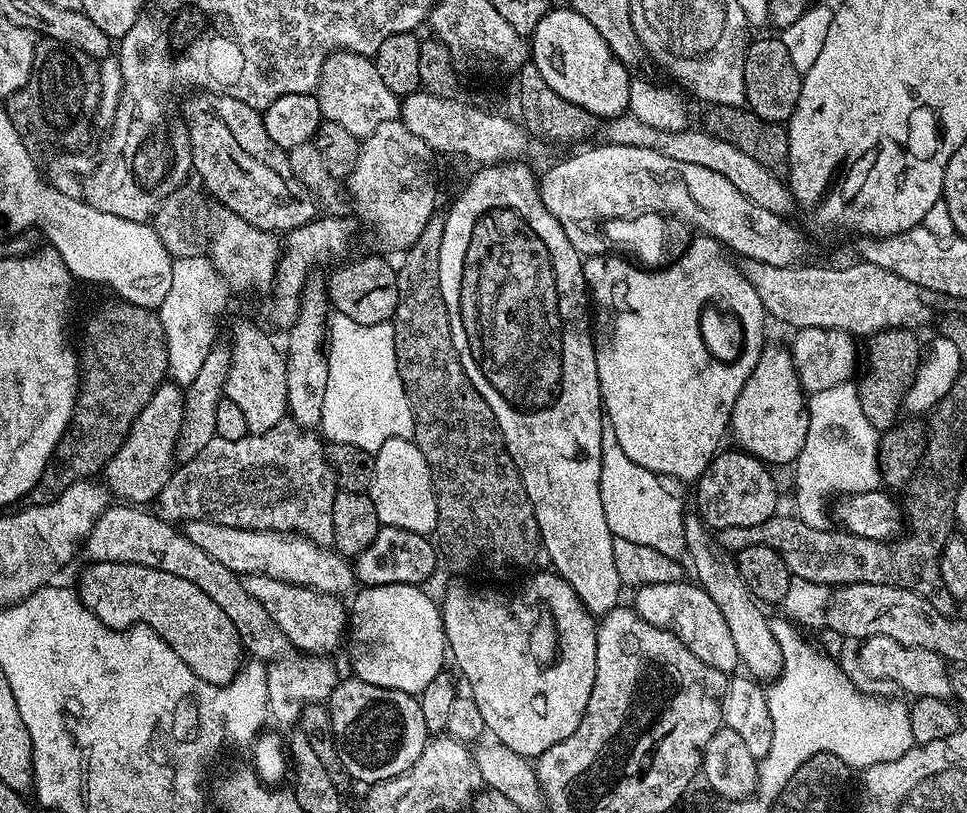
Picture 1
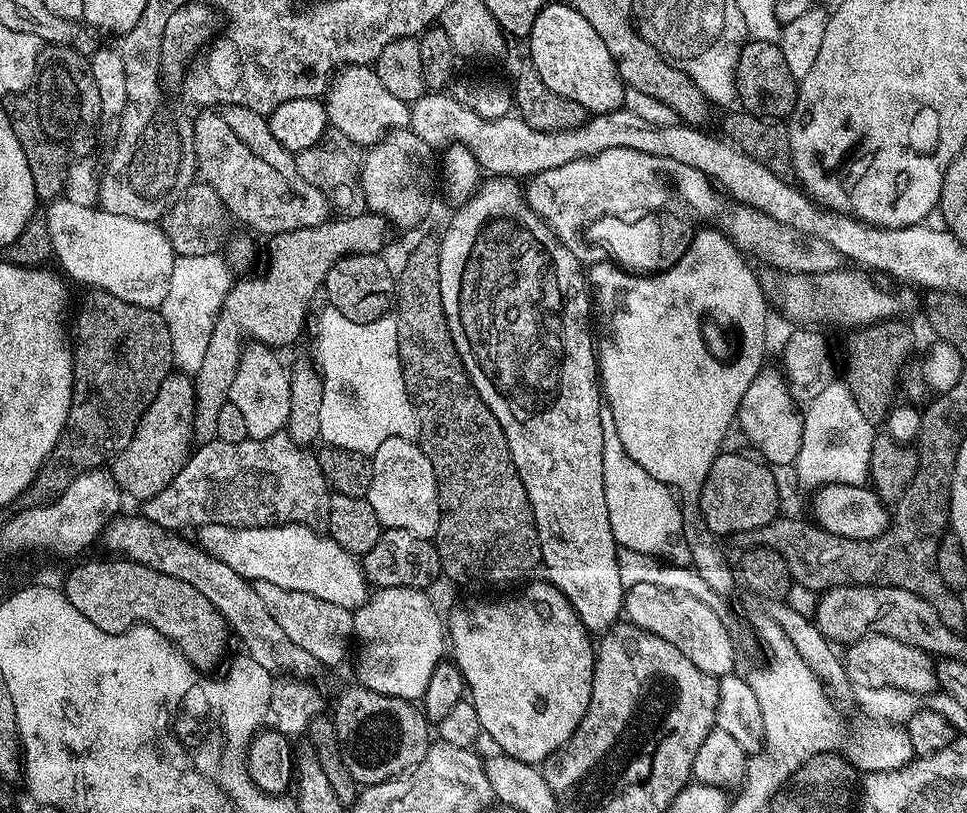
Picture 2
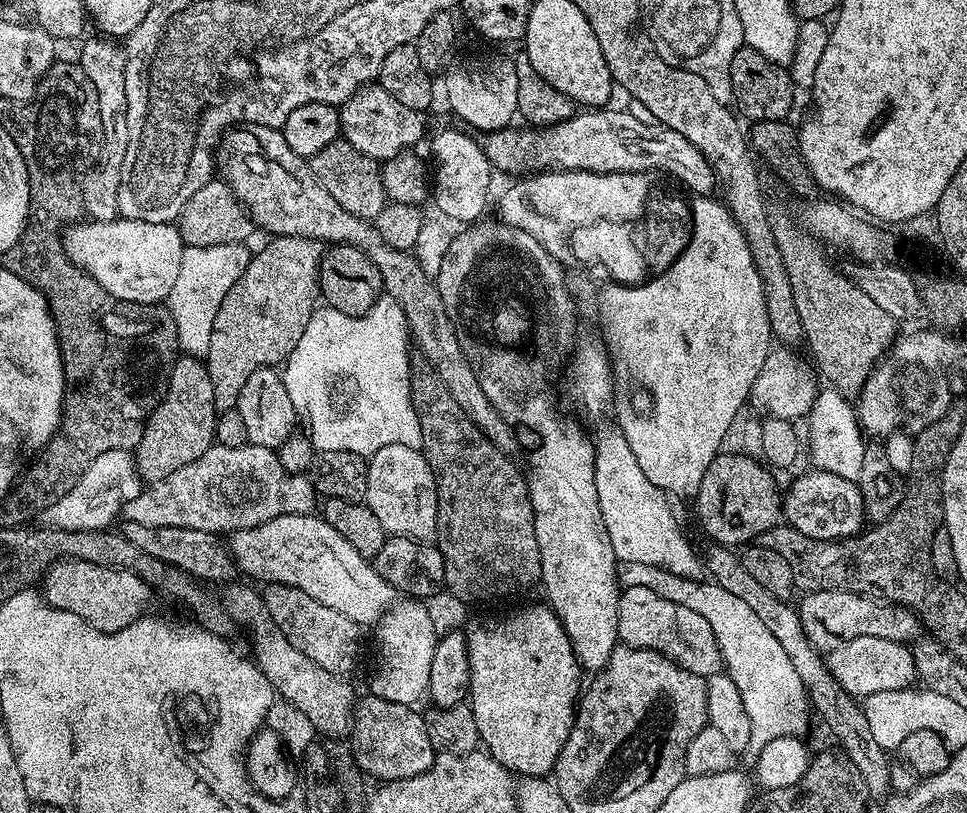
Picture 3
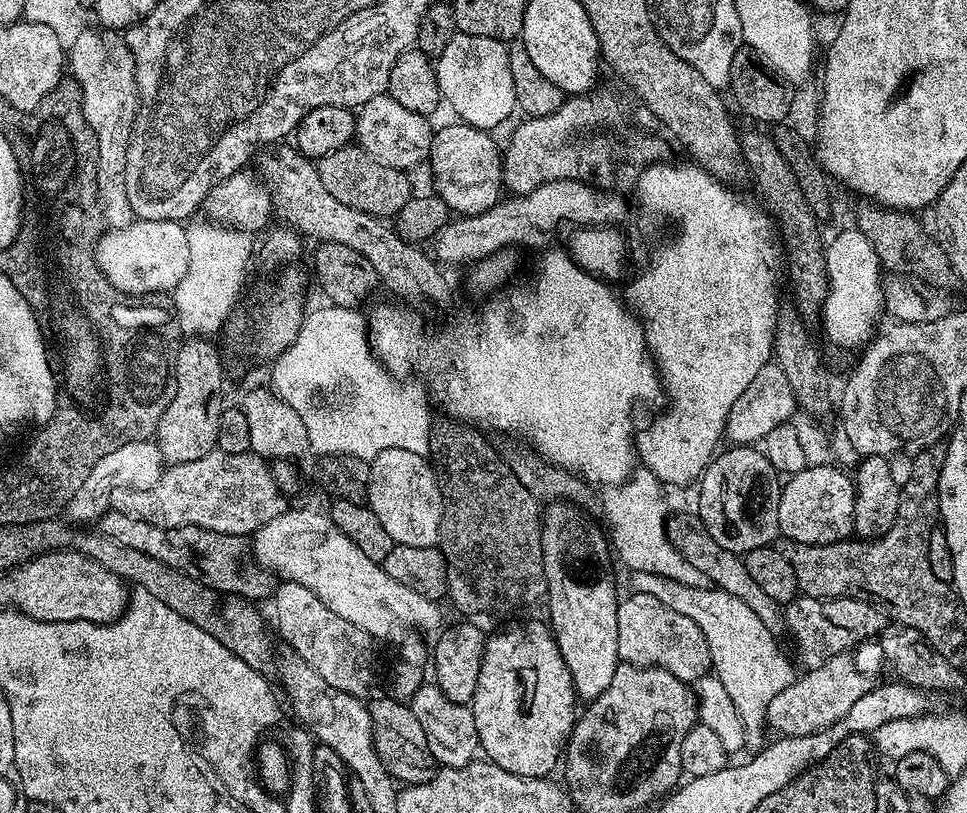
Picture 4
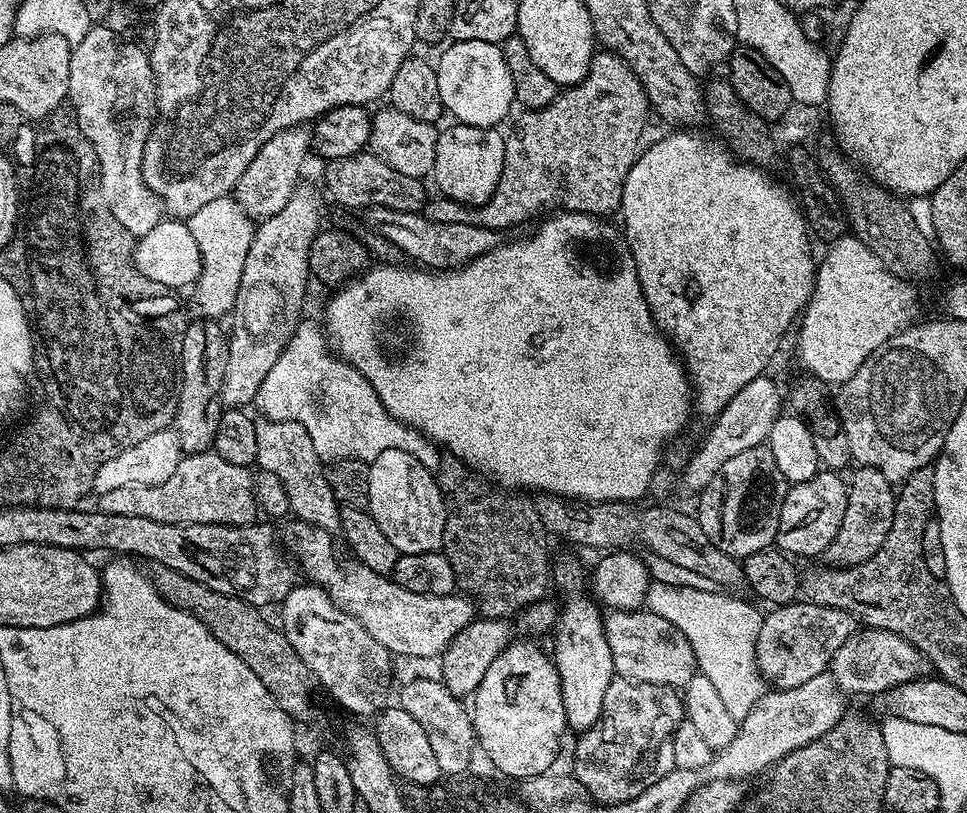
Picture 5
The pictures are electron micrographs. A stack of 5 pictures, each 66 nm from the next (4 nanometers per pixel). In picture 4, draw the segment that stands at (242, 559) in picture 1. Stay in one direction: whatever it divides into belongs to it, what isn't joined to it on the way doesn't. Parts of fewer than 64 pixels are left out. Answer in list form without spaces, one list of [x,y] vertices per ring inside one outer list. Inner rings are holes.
[[[289,507],[278,514],[278,518],[258,529],[250,543],[252,555],[273,576],[281,581],[298,582],[306,586],[306,590],[314,590],[334,614],[346,618],[346,622],[354,622],[354,626],[373,638],[388,636],[399,628],[441,627],[441,605],[394,582],[384,567],[366,558],[366,554],[362,554],[362,550],[358,550],[358,546],[334,526],[331,515]]]

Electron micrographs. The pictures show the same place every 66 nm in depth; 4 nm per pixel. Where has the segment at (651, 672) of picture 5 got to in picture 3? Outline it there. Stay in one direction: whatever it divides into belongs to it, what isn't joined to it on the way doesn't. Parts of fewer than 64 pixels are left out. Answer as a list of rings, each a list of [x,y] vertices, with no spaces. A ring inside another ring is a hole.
[[[630,586],[620,594],[618,610],[618,637],[631,648],[649,648],[670,658],[680,668],[690,670],[705,678],[721,671],[722,661],[714,630],[702,614],[690,610],[690,606],[675,604],[673,600],[646,590],[646,586]]]

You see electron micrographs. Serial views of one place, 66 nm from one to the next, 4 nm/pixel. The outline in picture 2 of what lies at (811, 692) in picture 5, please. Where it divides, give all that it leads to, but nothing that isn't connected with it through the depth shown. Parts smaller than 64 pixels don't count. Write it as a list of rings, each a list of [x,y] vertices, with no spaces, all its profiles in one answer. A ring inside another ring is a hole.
[[[866,636],[847,645],[843,653],[844,670],[857,689],[893,688],[917,694],[937,691],[936,669],[931,655],[914,646],[898,642],[895,638]]]

